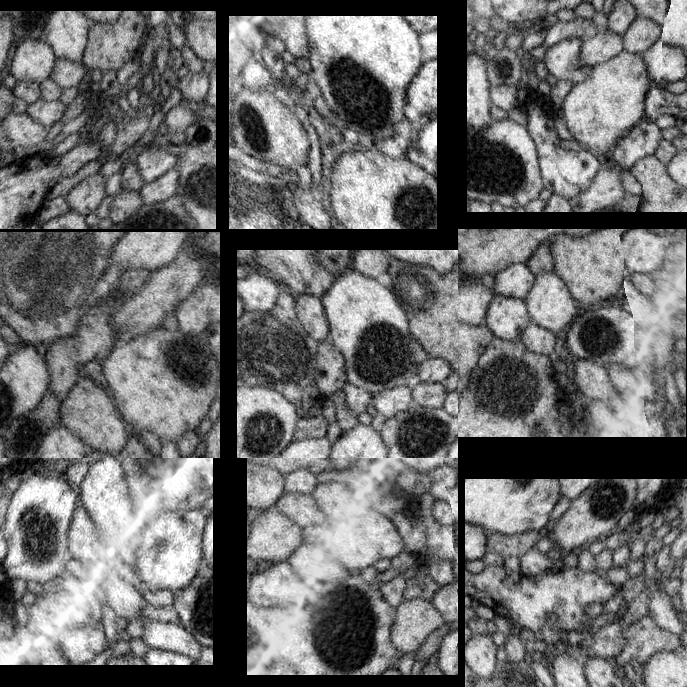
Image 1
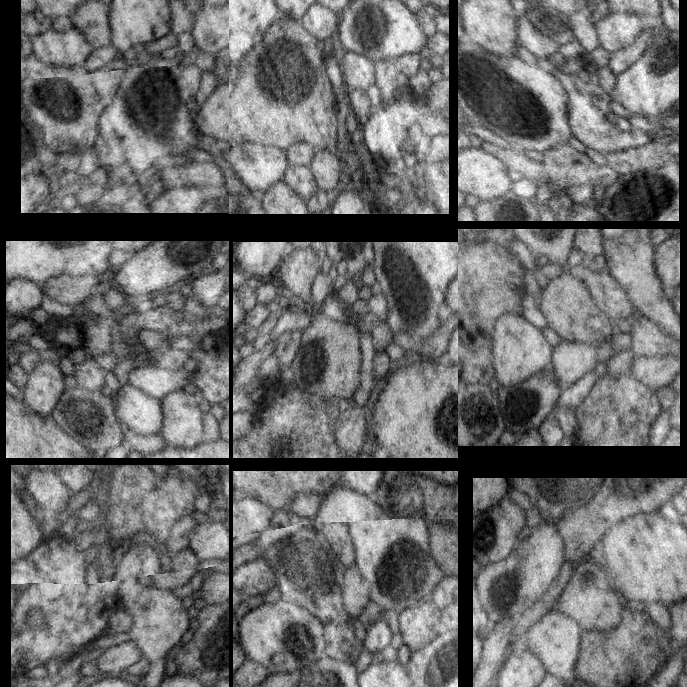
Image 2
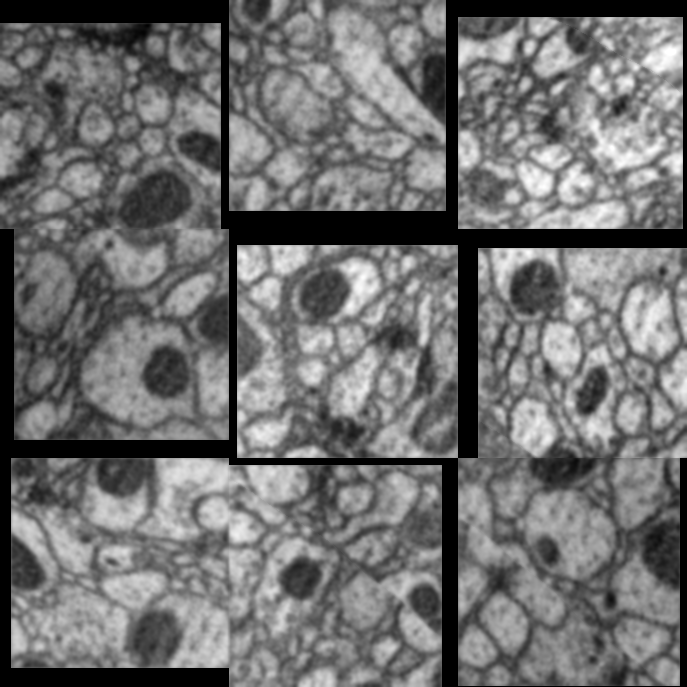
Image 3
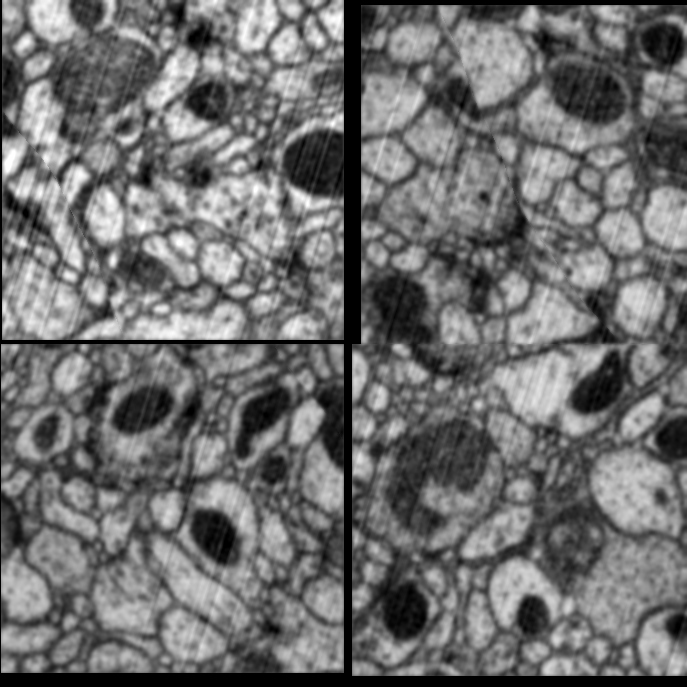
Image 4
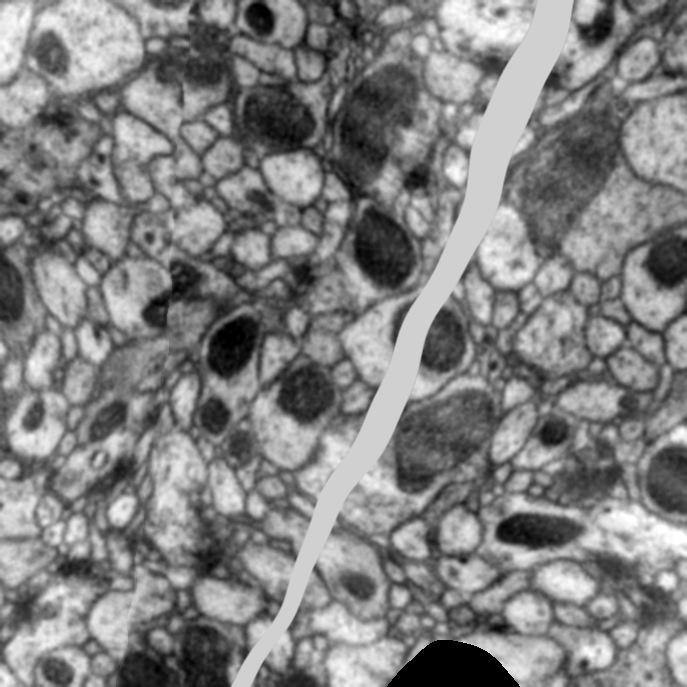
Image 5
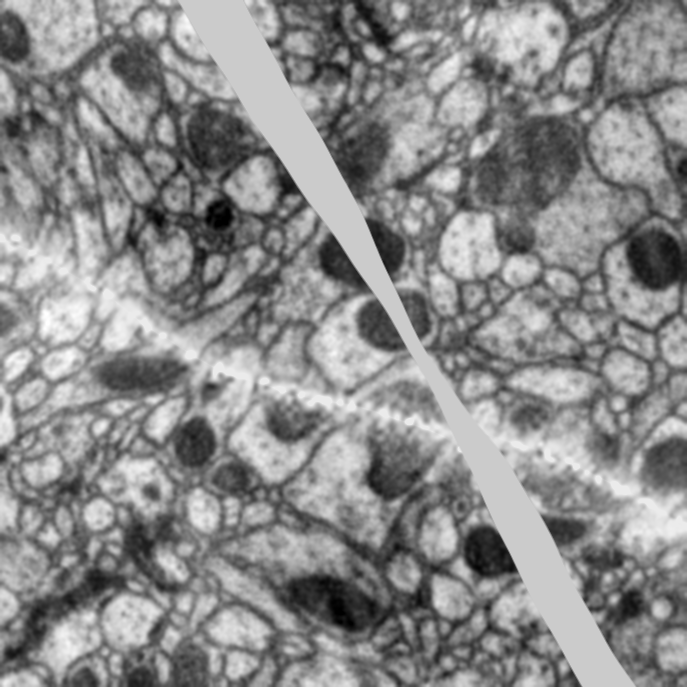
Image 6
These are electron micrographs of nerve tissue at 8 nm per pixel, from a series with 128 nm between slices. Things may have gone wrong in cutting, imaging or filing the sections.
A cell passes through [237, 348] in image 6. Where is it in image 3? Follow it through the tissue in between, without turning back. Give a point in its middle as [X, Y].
[314, 685]

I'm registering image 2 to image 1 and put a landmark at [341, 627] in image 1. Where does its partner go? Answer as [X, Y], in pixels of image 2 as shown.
[153, 108]

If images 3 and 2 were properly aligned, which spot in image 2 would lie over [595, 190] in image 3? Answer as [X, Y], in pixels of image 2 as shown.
[202, 430]

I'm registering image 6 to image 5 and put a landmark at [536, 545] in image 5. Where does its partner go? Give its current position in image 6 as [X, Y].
[505, 566]

